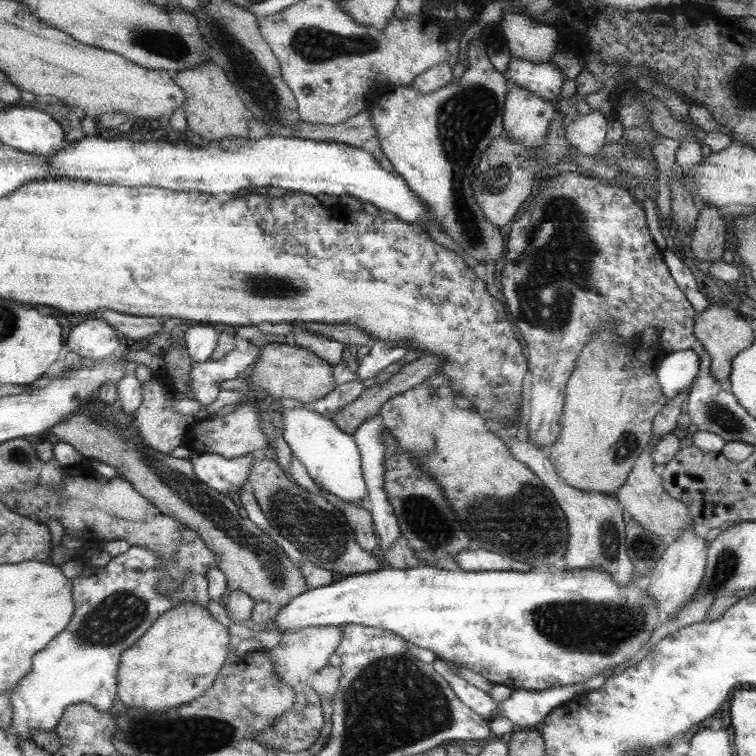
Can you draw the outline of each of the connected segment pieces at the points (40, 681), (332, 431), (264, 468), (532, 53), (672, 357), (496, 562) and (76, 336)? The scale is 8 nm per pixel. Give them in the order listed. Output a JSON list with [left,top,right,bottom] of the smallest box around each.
[[8,546,210,746],[282,404,368,504],[247,456,385,576],[501,13,561,62],[657,349,700,398],[458,550,530,572],[67,320,122,361]]

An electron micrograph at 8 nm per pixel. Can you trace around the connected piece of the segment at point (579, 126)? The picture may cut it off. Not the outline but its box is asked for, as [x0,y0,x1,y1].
[565,110,608,156]

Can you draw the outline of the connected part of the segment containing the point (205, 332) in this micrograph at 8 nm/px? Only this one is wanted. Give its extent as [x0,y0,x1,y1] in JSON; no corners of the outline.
[178,324,220,362]

